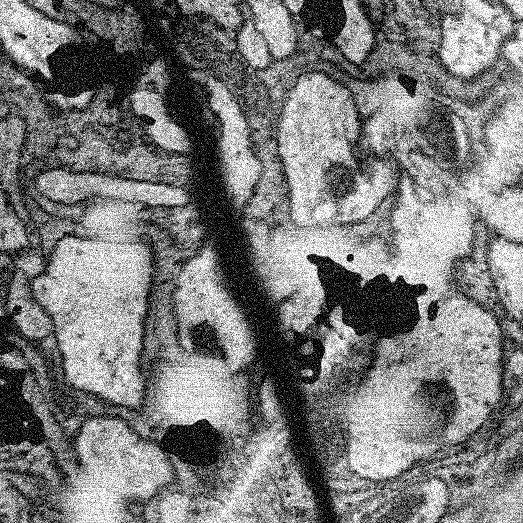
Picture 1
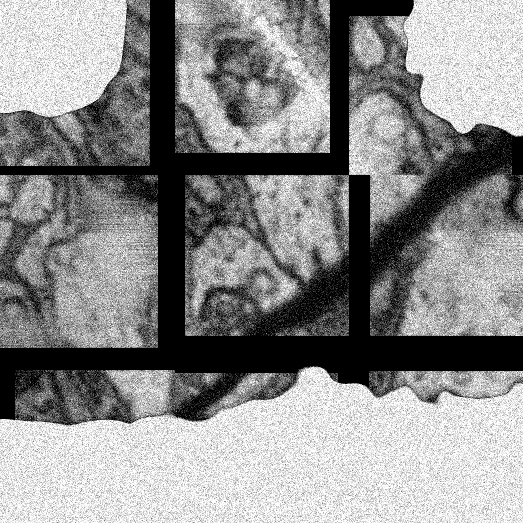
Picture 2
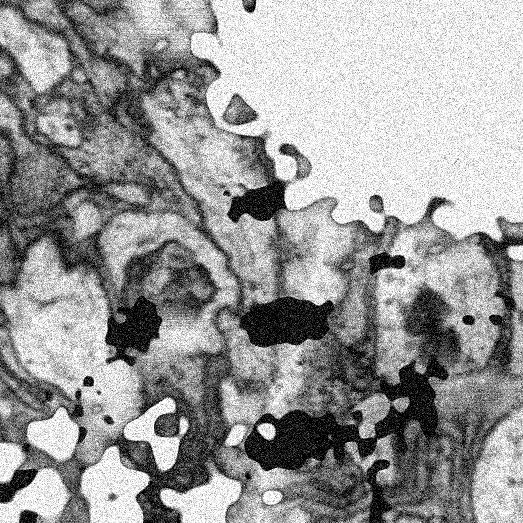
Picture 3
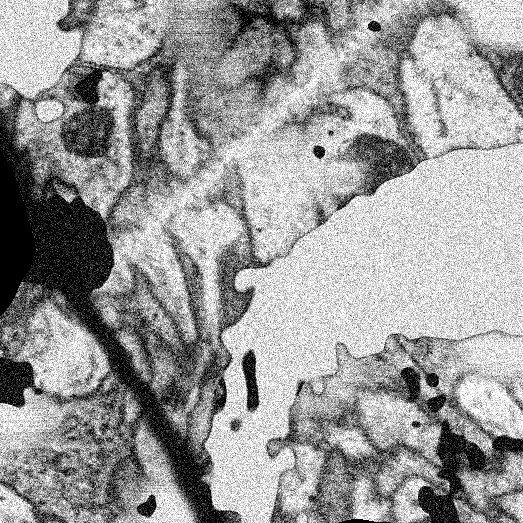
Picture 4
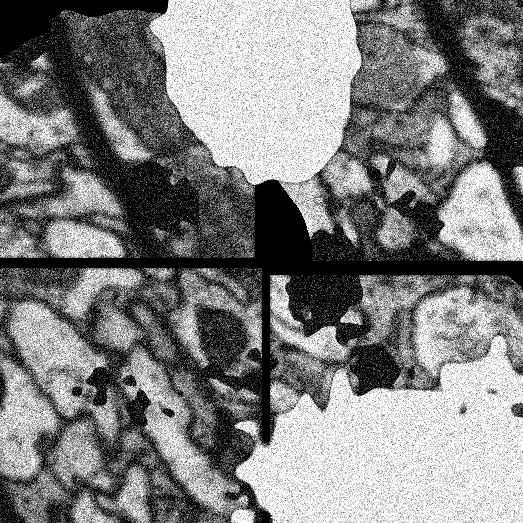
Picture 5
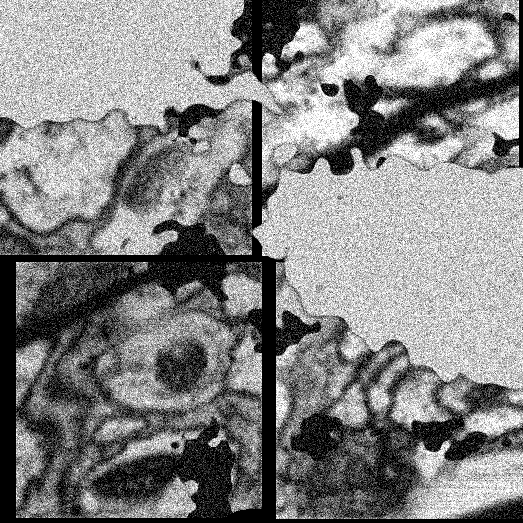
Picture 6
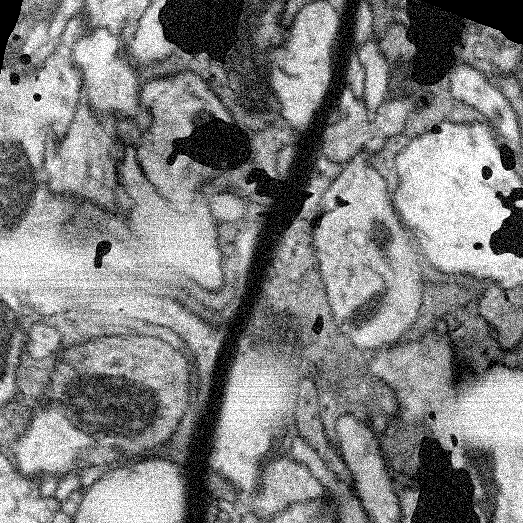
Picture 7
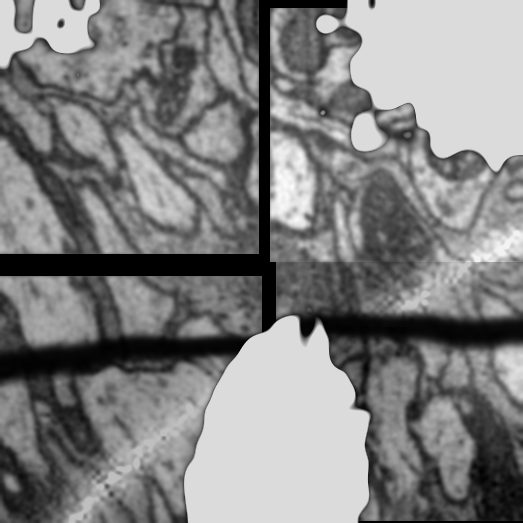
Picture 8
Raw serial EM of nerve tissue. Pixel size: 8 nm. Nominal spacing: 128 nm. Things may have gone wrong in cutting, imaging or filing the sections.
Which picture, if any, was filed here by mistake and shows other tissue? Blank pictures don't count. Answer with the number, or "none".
none

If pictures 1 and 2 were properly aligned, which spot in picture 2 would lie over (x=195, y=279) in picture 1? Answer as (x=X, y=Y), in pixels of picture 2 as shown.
(x=216, y=261)

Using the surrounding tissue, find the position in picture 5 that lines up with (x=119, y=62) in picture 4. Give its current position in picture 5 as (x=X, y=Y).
(x=232, y=408)

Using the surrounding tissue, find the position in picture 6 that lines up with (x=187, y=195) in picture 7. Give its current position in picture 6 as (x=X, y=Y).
(x=437, y=139)

